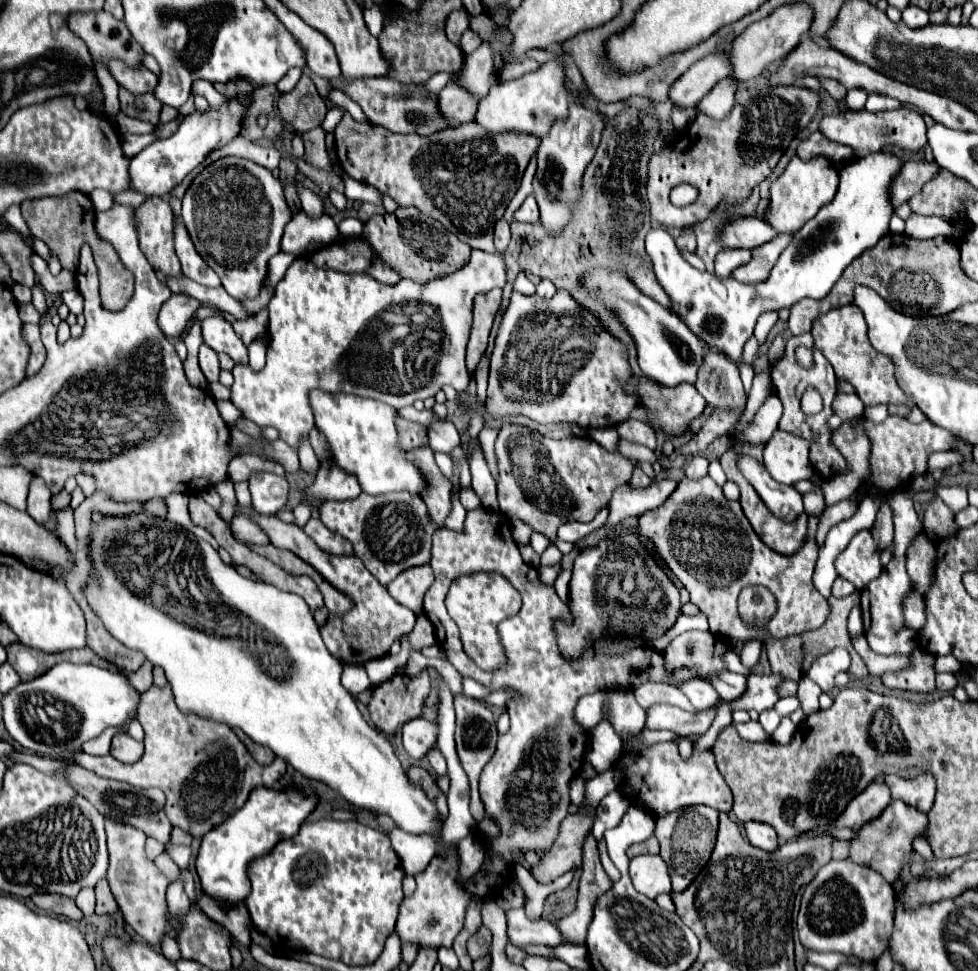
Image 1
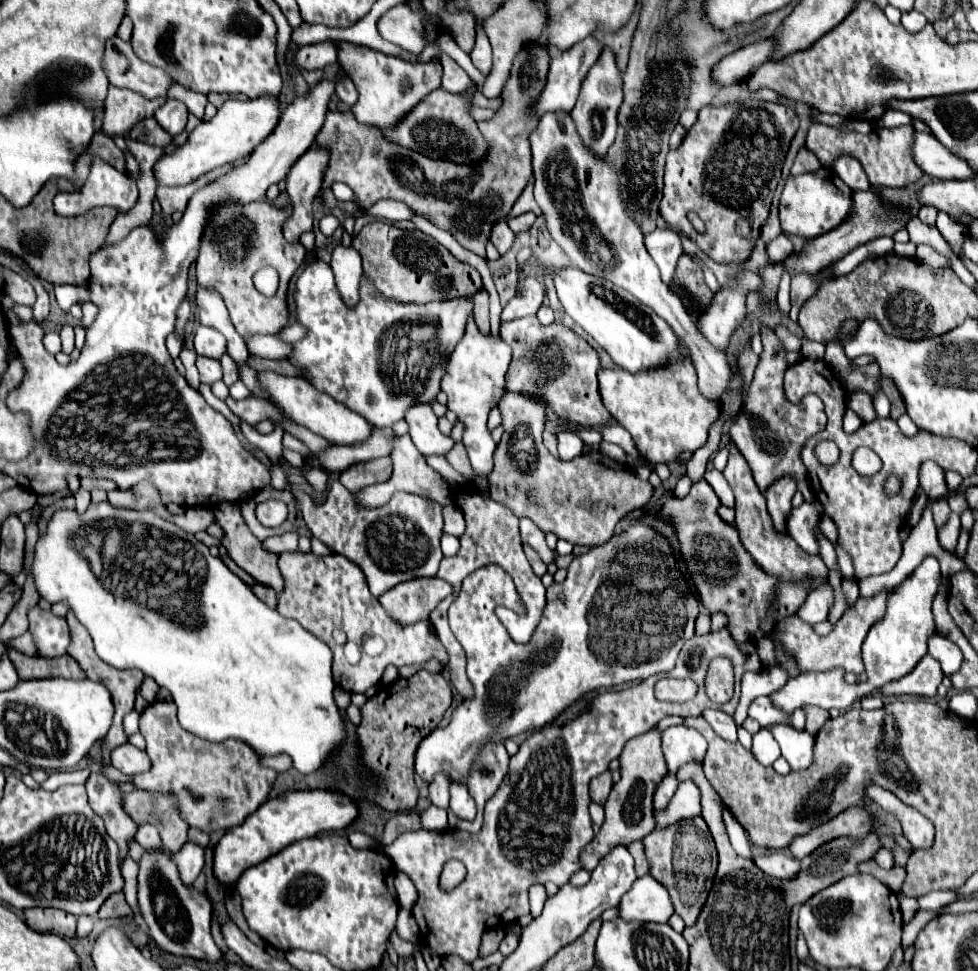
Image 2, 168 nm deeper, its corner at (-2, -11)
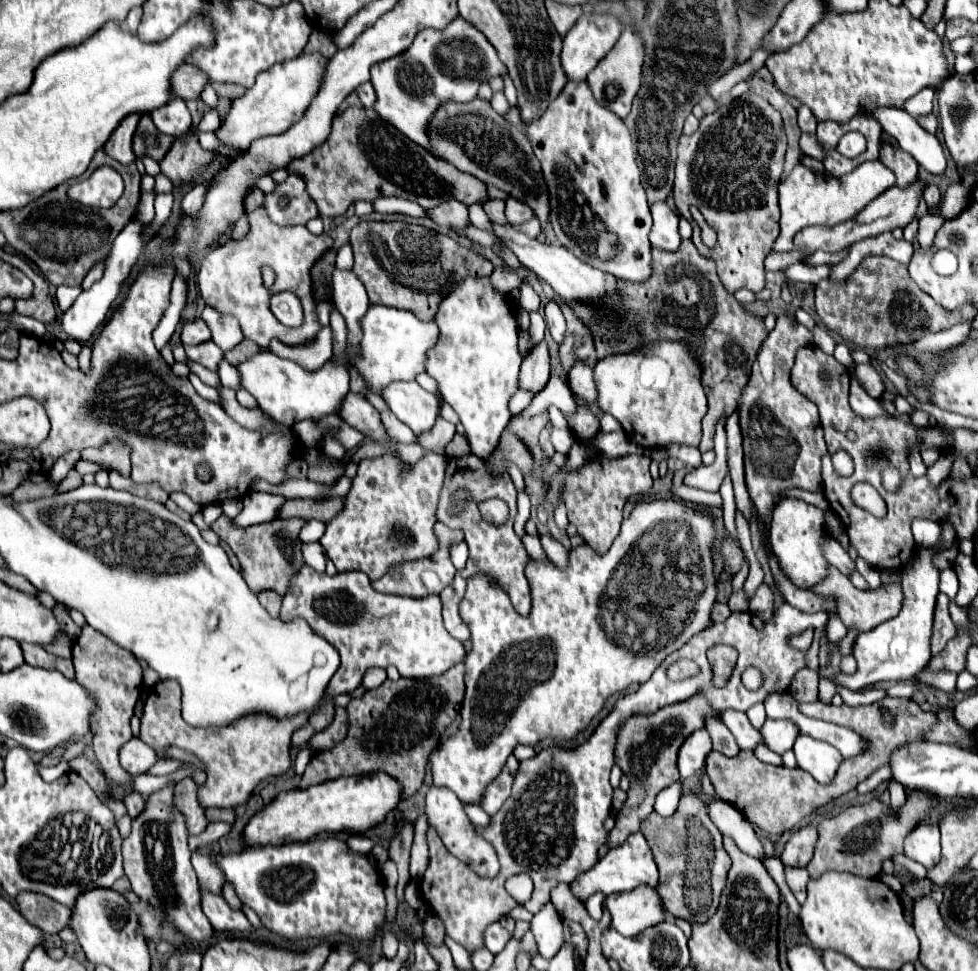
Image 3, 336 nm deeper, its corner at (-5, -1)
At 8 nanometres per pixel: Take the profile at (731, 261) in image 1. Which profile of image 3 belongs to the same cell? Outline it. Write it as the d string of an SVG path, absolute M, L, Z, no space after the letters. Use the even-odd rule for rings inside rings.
M661 340L633 352L607 356L595 364L595 384L601 410L615 416L641 448L663 448L671 442L699 446L707 394L701 384L701 358L689 344Z

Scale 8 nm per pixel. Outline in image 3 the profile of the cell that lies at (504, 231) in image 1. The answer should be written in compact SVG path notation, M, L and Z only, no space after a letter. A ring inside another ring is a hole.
M489 200L489 202L485 202L483 208L485 208L487 216L491 218L491 222L507 224L507 218L505 218L505 202L503 200Z

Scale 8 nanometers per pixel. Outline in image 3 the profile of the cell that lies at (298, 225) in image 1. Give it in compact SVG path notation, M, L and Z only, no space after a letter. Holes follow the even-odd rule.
M289 172L289 178L283 184L277 184L275 192L267 194L263 206L271 220L279 226L307 224L311 218L319 216L319 210L307 192L305 178L297 172ZM281 198L287 198L285 208L279 208Z

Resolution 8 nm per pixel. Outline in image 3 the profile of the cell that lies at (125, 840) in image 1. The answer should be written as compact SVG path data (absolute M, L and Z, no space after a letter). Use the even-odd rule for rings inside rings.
M89 624L81 626L81 634L73 642L73 664L77 672L75 676L77 682L81 682L81 686L91 690L97 698L97 714L93 714L91 718L91 730L95 734L93 752L107 782L105 794L113 800L123 800L125 796L133 794L133 776L123 770L117 752L127 740L133 738L129 720L133 716L133 706L141 692L139 686L143 682L143 668L133 654L109 642L109 638L93 630Z

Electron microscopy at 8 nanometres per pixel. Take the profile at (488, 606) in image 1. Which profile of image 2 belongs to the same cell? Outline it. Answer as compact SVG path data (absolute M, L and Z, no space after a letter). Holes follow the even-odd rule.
M636 524L636 526L630 526L626 532L622 532L620 536L614 536L608 544L604 546L598 546L598 548L592 548L588 550L586 554L580 554L572 560L570 568L568 568L568 576L564 582L554 582L548 590L546 590L546 608L542 612L542 620L534 632L534 636L530 638L528 644L516 644L508 630L504 628L504 624L498 620L498 616L494 614L494 610L498 606L506 606L506 608L525 609L520 597L516 591L514 582L510 580L510 576L498 568L498 566L484 566L484 568L478 568L474 570L462 584L462 590L458 594L458 598L452 602L450 610L448 610L448 618L450 618L450 628L454 632L454 636L458 638L458 642L462 644L462 648L466 650L466 656L468 656L468 666L466 666L466 674L468 674L468 680L474 688L474 696L472 698L464 698L464 702L468 704L460 704L454 708L454 714L452 714L452 720L446 728L436 728L430 732L430 736L426 736L422 740L422 744L418 746L418 752L416 752L416 774L422 776L426 782L434 780L436 774L444 774L450 782L466 782L466 776L470 774L470 768L472 768L472 762L474 762L474 756L478 756L478 750L482 750L486 744L492 744L492 742L504 742L508 738L514 738L518 734L524 734L528 730L538 730L546 724L552 724L558 716L562 716L576 700L580 700L584 694L588 692L594 692L598 688L610 688L610 686L618 686L618 684L624 684L624 682L642 682L646 680L648 676L652 674L658 674L658 672L670 672L676 664L676 658L678 658L678 652L682 650L682 644L686 640L690 640L690 636L694 636L694 624L696 624L696 618L698 618L698 612L700 612L700 600L696 596L696 590L694 590L694 584L690 580L688 574L684 574L684 568L680 568L680 562L672 550L672 546L668 544L668 540L664 536L660 536L654 528L646 526L646 524Z

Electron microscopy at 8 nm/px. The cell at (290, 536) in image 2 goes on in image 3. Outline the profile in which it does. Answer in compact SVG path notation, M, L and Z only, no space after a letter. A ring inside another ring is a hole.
M307 520L299 532L301 542L317 542L325 532L325 524L319 520Z

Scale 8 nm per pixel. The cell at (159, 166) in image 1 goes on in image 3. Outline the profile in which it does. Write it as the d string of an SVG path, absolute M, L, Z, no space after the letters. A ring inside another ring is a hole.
M301 54L261 72L257 76L257 84L231 102L225 120L215 132L217 140L231 150L245 150L255 138L287 130L293 122L297 122L297 118L301 118L305 106L309 106L313 94L317 92L325 62L327 60L319 54Z

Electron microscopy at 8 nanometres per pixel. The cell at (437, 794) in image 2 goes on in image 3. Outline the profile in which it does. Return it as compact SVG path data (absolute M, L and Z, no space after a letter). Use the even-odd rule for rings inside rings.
M433 784L429 788L429 792L427 792L425 812L429 816L429 824L441 834L441 840L445 840L445 846L447 846L447 850L453 856L461 858L465 864L469 864L481 876L493 876L493 874L497 874L499 862L497 862L497 854L495 854L493 846L489 846L489 842L485 842L479 834L475 834L475 830L473 830L467 814L463 812L461 800L449 788Z

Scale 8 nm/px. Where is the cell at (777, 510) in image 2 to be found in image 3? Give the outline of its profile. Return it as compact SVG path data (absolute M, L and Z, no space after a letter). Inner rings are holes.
M785 498L773 510L769 534L771 534L773 550L781 562L781 568L795 586L809 588L825 578L829 564L825 562L821 548L819 548L821 534L827 534L823 510L819 510L817 506L805 504L801 500L795 500L795 498Z

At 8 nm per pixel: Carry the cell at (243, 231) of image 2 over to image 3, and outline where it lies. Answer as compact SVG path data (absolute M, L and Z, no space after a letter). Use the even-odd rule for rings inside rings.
M263 206L255 208L247 216L249 216L247 236L239 240L231 238L223 246L217 246L209 254L205 254L201 262L199 278L197 278L201 296L205 304L217 306L225 314L233 314L239 320L245 338L253 340L255 344L263 348L269 346L271 338L277 338L283 344L291 344L291 346L307 344L313 340L313 334L317 334L317 330L321 328L315 316L315 300L309 288L311 286L309 270L315 264L315 260L327 248L331 248L333 240L325 232L315 236L307 228L283 228L279 224L273 224ZM263 264L269 264L271 268L275 268L277 280L271 288L263 286L263 280L261 280ZM283 290L293 292L303 304L303 324L299 328L283 326L269 308L269 300L273 292L283 292Z

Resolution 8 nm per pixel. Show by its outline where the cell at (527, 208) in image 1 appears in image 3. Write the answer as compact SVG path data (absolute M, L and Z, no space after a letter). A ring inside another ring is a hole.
M507 198L505 204L507 204L505 206L505 214L507 214L509 224L523 224L523 222L527 222L527 220L531 220L535 216L533 210L525 202L521 202L521 200Z

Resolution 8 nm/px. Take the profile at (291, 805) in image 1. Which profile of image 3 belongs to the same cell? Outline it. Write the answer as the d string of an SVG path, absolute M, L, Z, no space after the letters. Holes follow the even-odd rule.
M371 774L369 778L335 778L305 790L289 790L277 794L265 804L243 828L245 846L279 846L289 842L311 840L321 832L353 832L361 834L385 820L387 812L399 802L401 786L387 774Z

